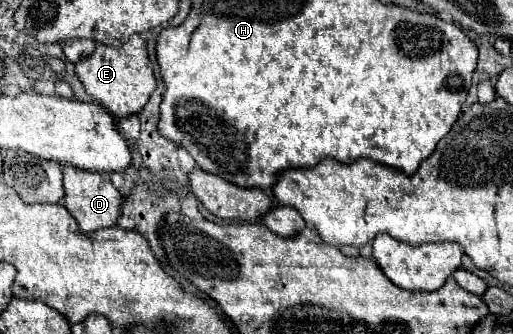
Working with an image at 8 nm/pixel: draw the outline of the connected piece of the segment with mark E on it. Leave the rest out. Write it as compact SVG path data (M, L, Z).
M132 36L120 48L98 44L90 58L82 58L80 62L76 62L76 76L84 84L86 92L118 118L138 114L148 102L150 94L156 90L156 78L152 62L148 58L148 48L140 36Z

